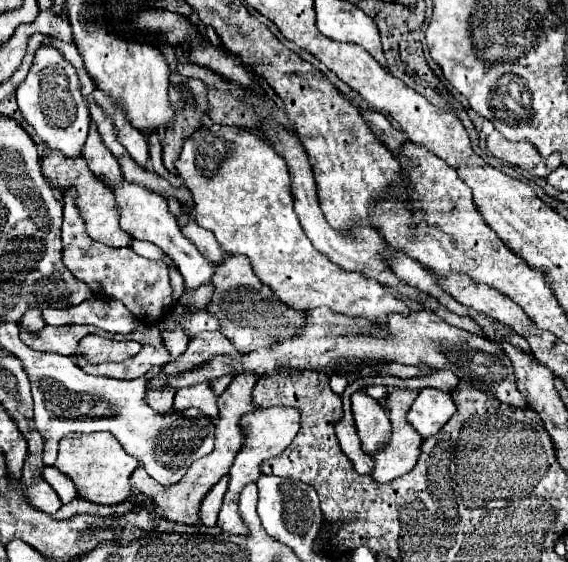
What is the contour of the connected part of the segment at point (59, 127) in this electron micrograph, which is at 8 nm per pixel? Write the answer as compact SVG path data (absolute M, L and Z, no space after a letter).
M40 47L34 57L34 65L26 81L16 91L16 101L22 117L34 127L46 149L54 149L68 159L82 155L86 143L90 117L86 99L80 95L80 83L76 69L66 63L66 59L52 47Z

